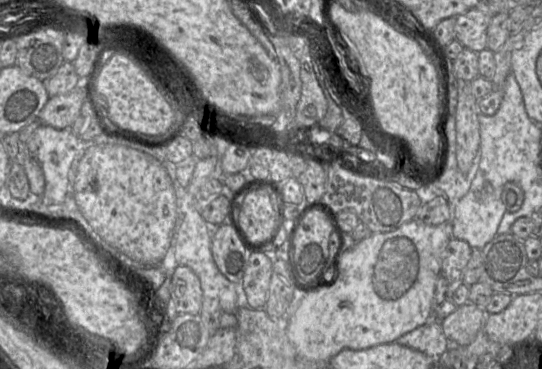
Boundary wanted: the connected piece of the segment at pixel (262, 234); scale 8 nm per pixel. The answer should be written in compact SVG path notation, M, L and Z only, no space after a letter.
M254 190L240 202L239 224L248 239L255 243L268 239L277 224L277 212L269 190Z

